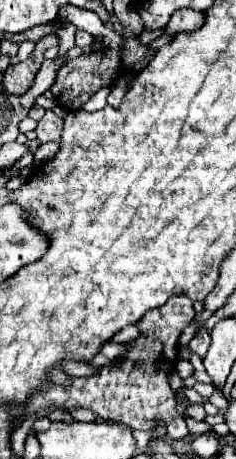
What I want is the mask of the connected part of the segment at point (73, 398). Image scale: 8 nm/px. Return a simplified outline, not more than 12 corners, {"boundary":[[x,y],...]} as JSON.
{"boundary":[[181,294],[137,322],[141,336],[99,376],[47,384],[25,414],[81,406],[173,440],[189,430],[167,376],[195,316]]}

